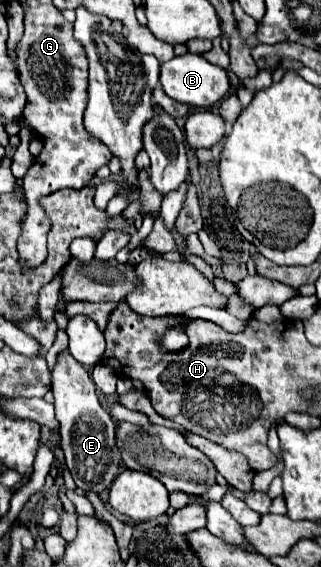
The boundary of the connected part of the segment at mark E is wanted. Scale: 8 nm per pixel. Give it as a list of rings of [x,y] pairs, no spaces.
[[[62,350],[52,368],[52,394],[56,406],[56,420],[60,422],[62,450],[66,456],[66,466],[82,490],[92,490],[102,494],[110,488],[112,480],[120,472],[120,450],[116,448],[116,428],[112,416],[102,408],[96,384],[88,370],[80,366],[68,350]]]

